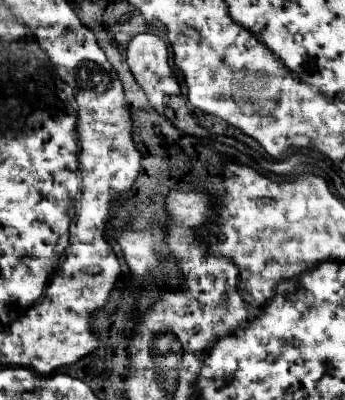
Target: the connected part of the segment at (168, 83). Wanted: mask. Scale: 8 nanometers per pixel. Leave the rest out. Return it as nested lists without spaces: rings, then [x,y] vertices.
[[[137,34],[127,46],[127,64],[143,88],[149,104],[165,112],[165,98],[179,96],[177,74],[169,66],[167,44],[155,34]]]

